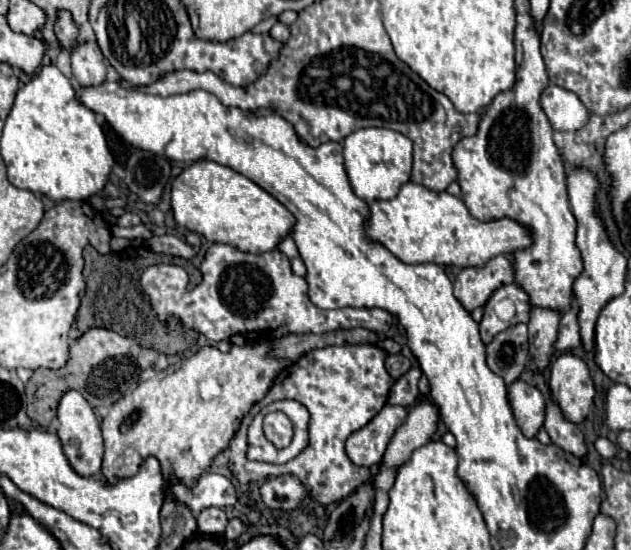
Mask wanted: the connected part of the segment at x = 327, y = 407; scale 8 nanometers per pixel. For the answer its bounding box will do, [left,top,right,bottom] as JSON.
[225,345,393,505]

